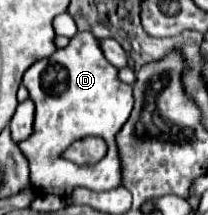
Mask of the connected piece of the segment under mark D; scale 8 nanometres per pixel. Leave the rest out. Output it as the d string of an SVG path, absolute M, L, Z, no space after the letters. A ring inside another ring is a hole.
M77 32L69 44L55 50L53 56L43 58L27 70L23 84L29 90L31 100L35 100L35 120L33 134L19 142L19 150L27 154L31 186L43 194L69 196L75 186L85 186L89 190L113 190L123 184L123 168L119 162L119 150L115 136L127 122L133 108L131 86L117 78L117 68L111 66L93 34ZM83 136L103 136L109 150L107 156L95 166L77 166L69 160L59 158L75 140Z

